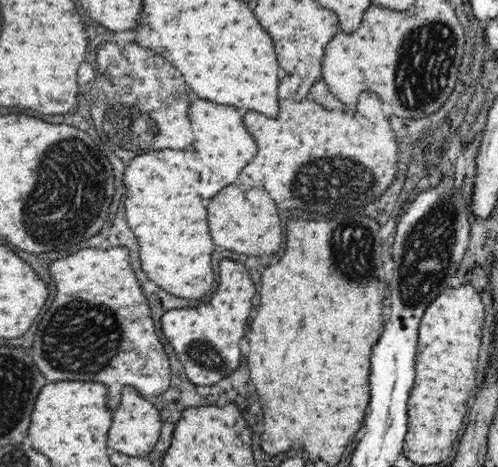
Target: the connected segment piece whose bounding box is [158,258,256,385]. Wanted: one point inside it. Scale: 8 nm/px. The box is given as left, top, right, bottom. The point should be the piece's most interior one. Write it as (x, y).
(205, 339)

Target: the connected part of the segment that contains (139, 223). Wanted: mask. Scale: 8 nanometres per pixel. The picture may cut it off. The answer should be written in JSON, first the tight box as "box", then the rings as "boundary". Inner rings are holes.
{"box":[124,150,214,298],"boundary":[[[157,150],[132,158],[124,170],[124,212],[138,238],[142,270],[156,286],[180,298],[200,298],[214,286],[210,260],[214,242],[210,240],[202,198],[192,190],[202,166],[196,162],[190,150]]]}

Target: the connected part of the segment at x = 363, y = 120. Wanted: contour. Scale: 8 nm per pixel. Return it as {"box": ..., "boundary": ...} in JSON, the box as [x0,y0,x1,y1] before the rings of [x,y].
{"box":[238,92,398,214],"boundary":[[[361,92],[357,98],[356,112],[342,114],[338,110],[326,110],[316,102],[294,102],[280,100],[280,116],[266,118],[256,112],[244,114],[246,130],[254,136],[258,144],[258,154],[252,162],[240,172],[238,184],[242,190],[250,190],[252,186],[262,186],[274,198],[278,208],[300,208],[316,214],[330,214],[342,208],[356,208],[378,198],[384,188],[392,184],[396,176],[398,162],[398,144],[394,131],[390,128],[386,114],[382,112],[380,98],[372,92]]]}

